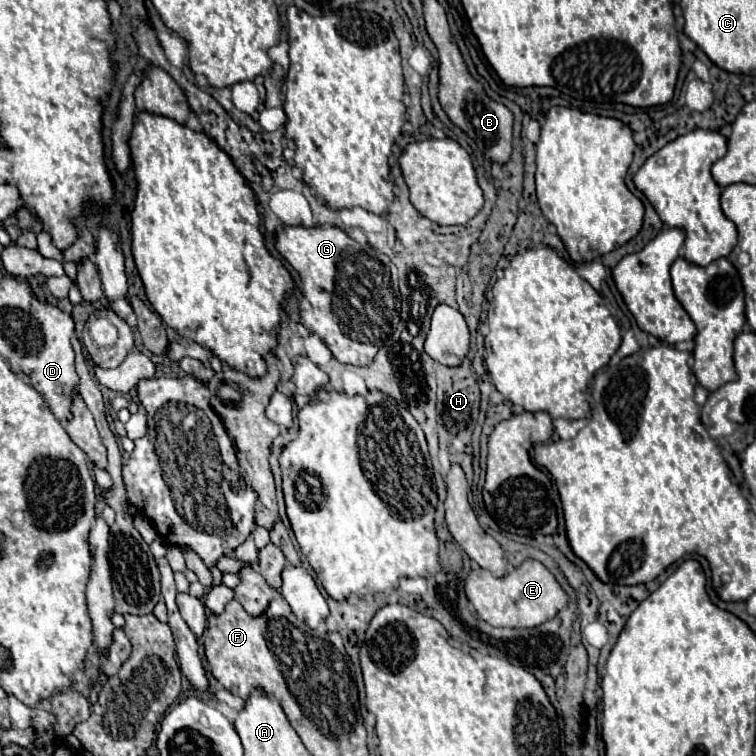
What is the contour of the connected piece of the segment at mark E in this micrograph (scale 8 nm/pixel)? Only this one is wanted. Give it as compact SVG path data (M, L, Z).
M525 560L519 568L511 568L505 578L495 578L491 572L473 568L467 582L465 594L475 606L481 620L491 626L503 628L535 628L551 620L557 612L565 610L569 604L567 592L561 588L557 578L537 560Z

